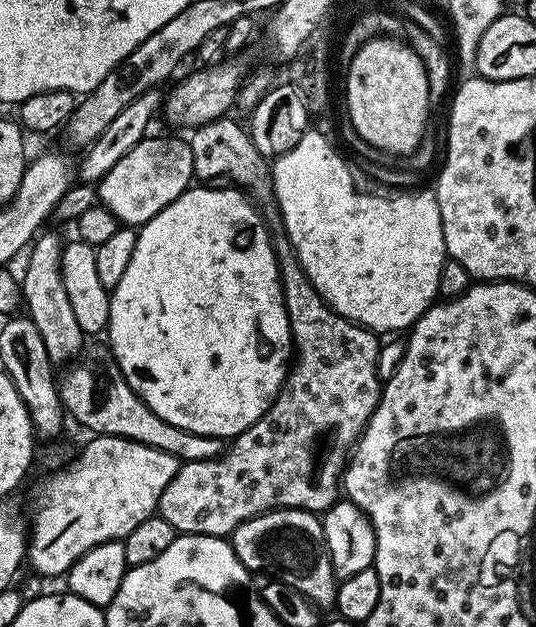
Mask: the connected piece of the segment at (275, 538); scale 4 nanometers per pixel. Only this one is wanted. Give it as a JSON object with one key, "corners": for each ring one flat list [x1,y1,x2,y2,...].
{"corners":[[276,508,269,512,262,512,260,516,241,522,231,533,229,543,248,573,266,574,285,582,316,606,330,605,334,601,337,577,331,570,327,549,323,546,323,525,316,513,305,512,301,508]]}

